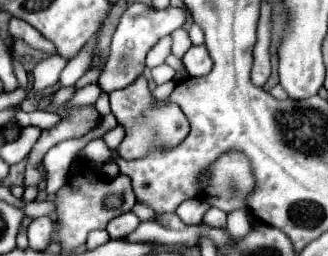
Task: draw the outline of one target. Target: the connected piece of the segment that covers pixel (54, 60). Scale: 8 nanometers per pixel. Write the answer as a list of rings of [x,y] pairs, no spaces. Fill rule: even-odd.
[[[58,54],[50,56],[50,58],[42,60],[42,62],[38,62],[34,66],[34,70],[32,70],[32,74],[34,74],[34,86],[32,86],[32,90],[30,90],[28,96],[32,96],[34,92],[38,92],[42,88],[48,88],[54,82],[58,82],[60,72],[62,72],[64,66],[66,66],[66,60],[62,56],[58,56]]]

